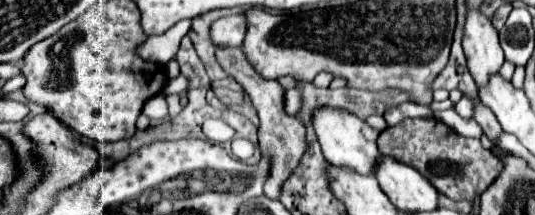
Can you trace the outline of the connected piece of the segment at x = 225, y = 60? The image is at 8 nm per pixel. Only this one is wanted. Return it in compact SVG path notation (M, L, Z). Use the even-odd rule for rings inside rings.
M217 47L215 57L223 71L231 75L251 97L257 113L259 113L259 147L261 153L269 159L269 179L265 181L265 195L271 199L279 199L281 183L289 177L289 173L297 167L299 159L305 153L305 127L301 127L299 119L291 117L283 109L283 87L277 81L263 79L247 61L241 47Z

